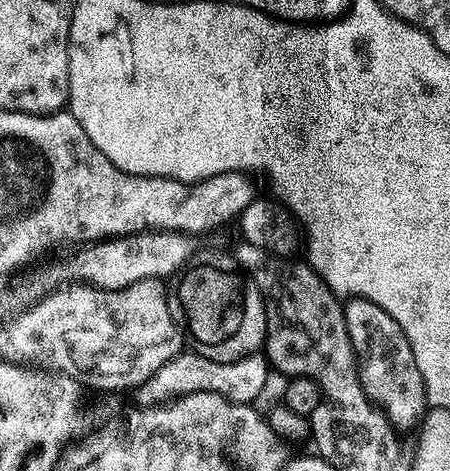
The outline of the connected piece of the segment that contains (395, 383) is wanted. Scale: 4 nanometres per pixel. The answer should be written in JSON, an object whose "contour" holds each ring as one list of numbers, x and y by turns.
{"contour":[[365,298,345,301,343,307,346,332,356,353,360,383,364,385,368,397,384,410,393,426,415,427,426,413,428,397,422,372,418,372,418,364,414,364,414,352,406,332,398,328,398,320,394,320,390,312]]}

